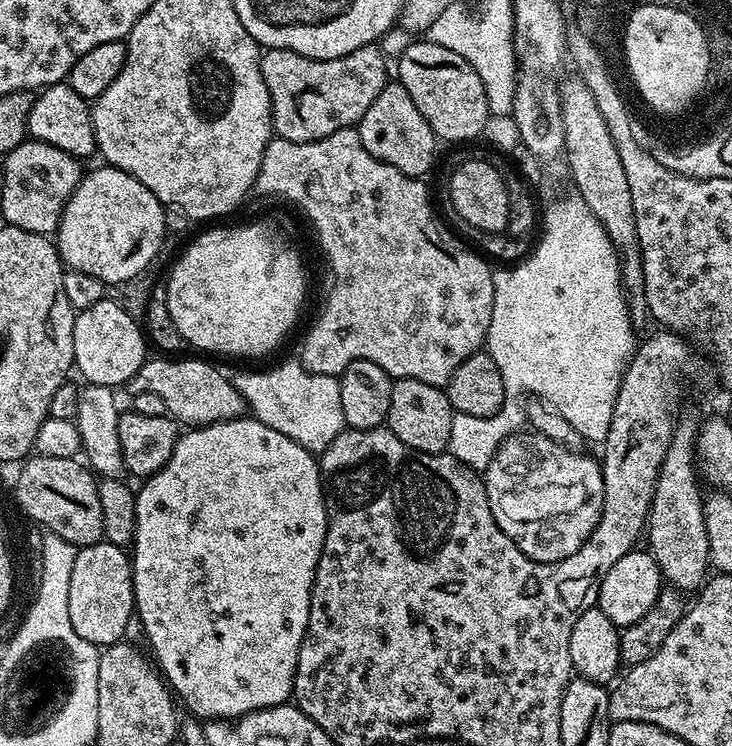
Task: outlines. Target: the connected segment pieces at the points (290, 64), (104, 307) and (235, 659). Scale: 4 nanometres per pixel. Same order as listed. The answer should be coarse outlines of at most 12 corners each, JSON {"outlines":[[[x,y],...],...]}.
{"outlines":[[[376,44],[329,60],[269,48],[273,133],[359,125],[390,80]],[[107,298],[76,312],[74,368],[135,381],[146,336]],[[255,418],[136,492],[134,612],[193,717],[292,696],[328,529]]]}

